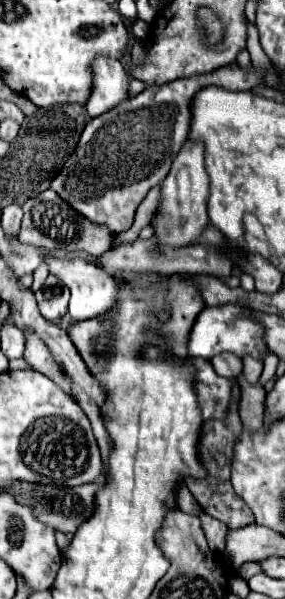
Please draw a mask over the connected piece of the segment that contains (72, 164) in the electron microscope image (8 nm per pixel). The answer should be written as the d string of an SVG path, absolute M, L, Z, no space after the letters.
M237 65L221 67L221 71L201 75L201 79L179 79L167 83L165 87L147 87L137 97L125 99L85 125L73 155L51 181L51 189L91 223L105 225L115 235L127 231L133 225L139 203L151 187L167 177L173 159L187 141L189 99L197 93L197 89L219 85L225 89L245 91L259 83L261 73L253 67L243 71Z

